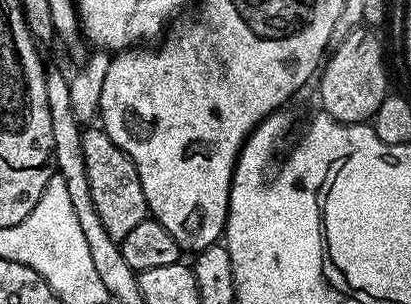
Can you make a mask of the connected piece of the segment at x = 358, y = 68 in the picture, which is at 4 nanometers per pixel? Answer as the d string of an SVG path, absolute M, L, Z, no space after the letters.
M370 27L353 29L344 40L333 46L332 52L321 66L320 80L317 82L318 93L322 96L321 108L337 121L369 122L382 100L388 95L386 65L382 62L382 45L374 33L377 32Z

